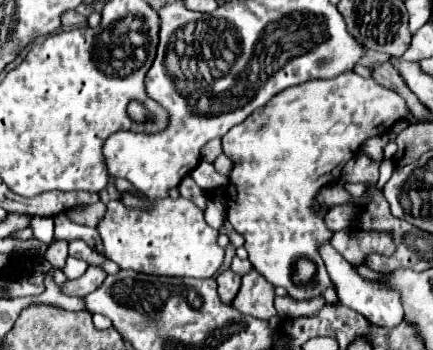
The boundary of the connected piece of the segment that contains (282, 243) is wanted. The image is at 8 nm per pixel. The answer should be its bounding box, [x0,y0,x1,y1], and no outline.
[222,72,408,300]

